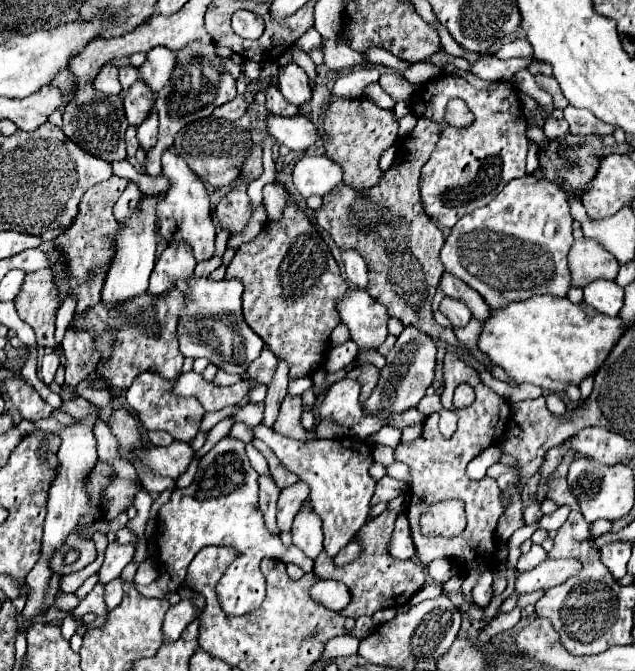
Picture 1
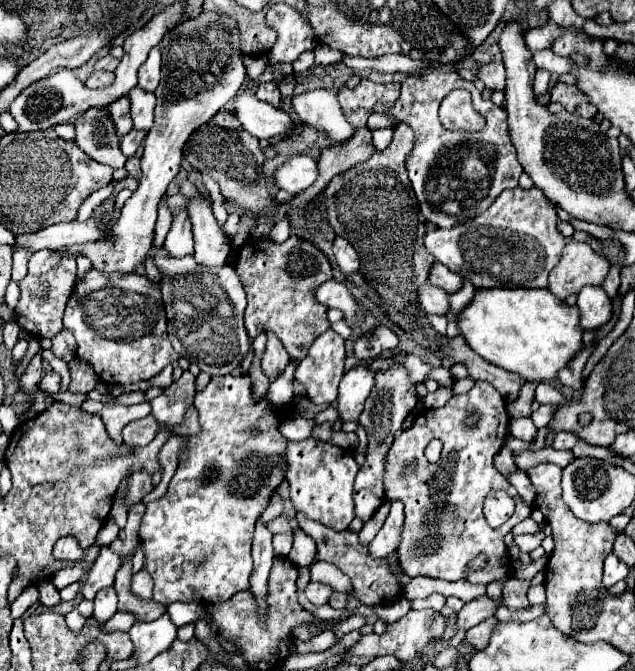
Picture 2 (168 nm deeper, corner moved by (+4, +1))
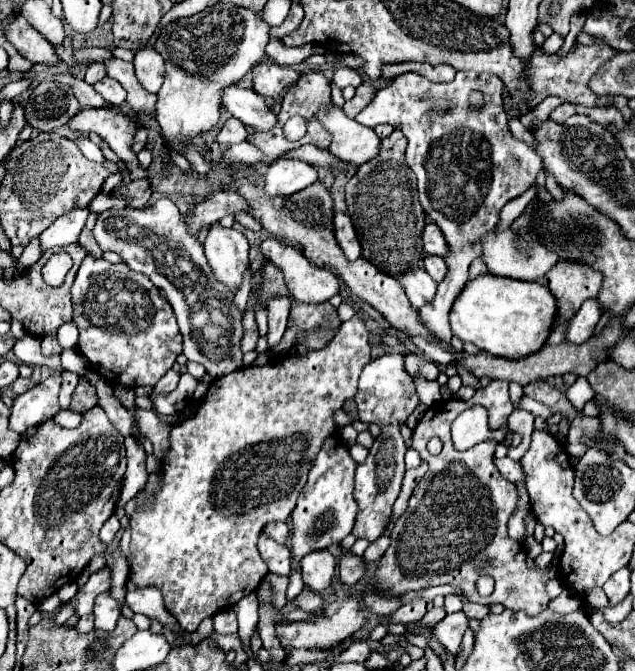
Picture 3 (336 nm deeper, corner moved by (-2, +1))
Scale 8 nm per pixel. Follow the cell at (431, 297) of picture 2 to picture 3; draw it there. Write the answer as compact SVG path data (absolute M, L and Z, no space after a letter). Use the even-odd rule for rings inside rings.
M409 269L409 273L399 279L399 283L415 309L429 303L437 291L437 283L425 273L425 269Z

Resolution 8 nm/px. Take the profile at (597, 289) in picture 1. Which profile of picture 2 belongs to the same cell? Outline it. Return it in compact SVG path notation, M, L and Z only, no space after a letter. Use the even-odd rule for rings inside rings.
M583 287L577 295L577 307L581 311L581 327L585 331L597 329L611 319L611 299L603 287Z

